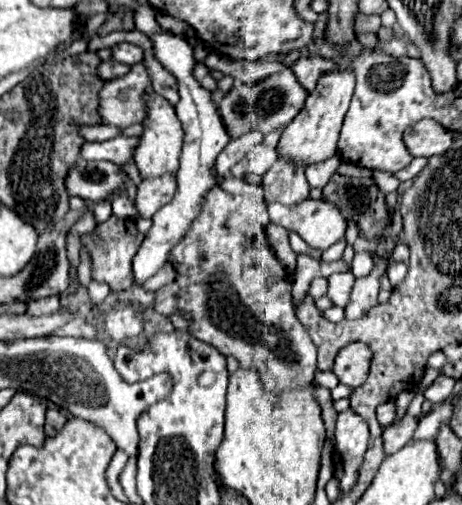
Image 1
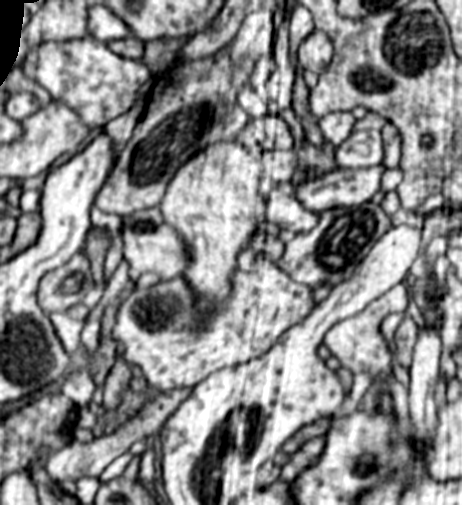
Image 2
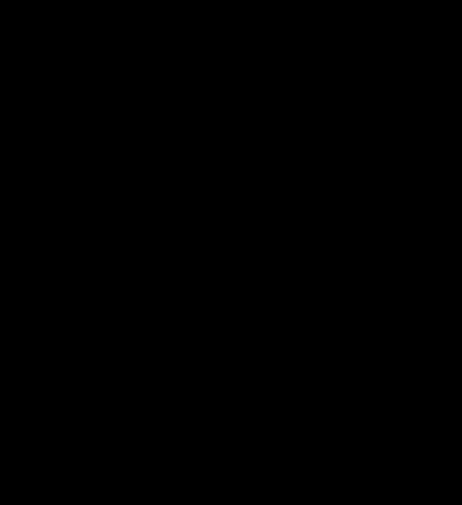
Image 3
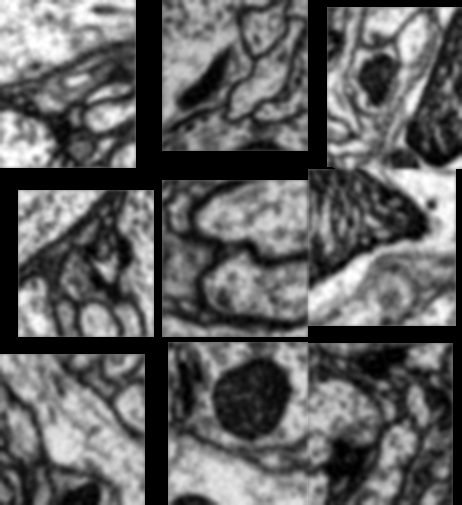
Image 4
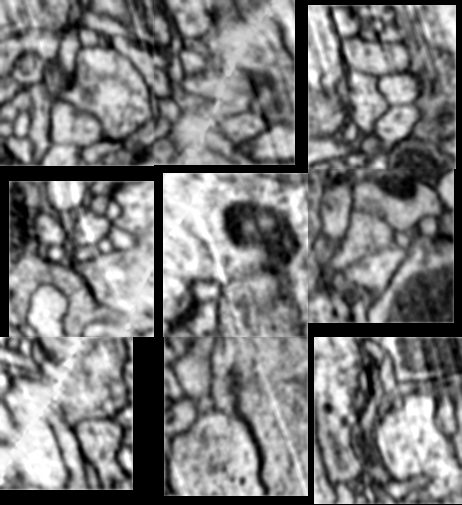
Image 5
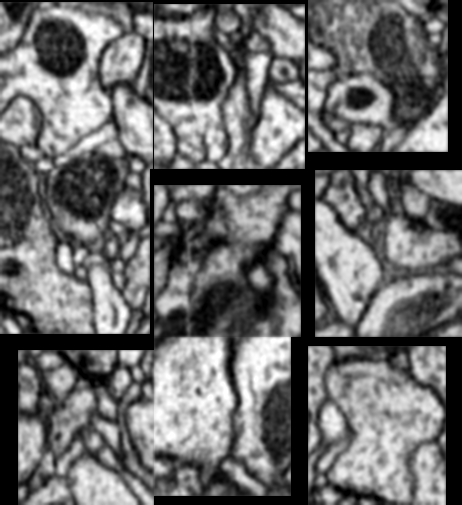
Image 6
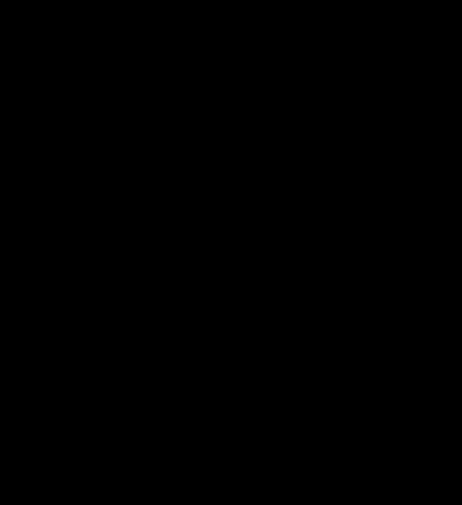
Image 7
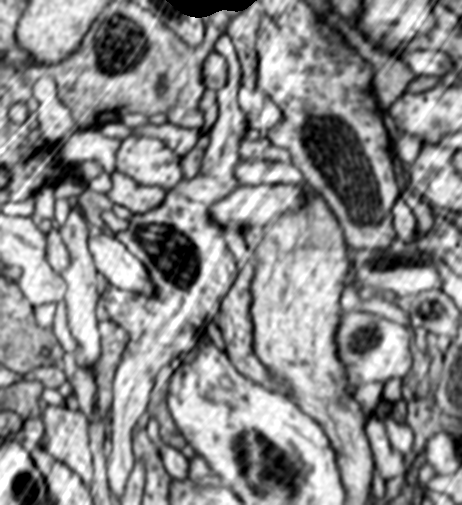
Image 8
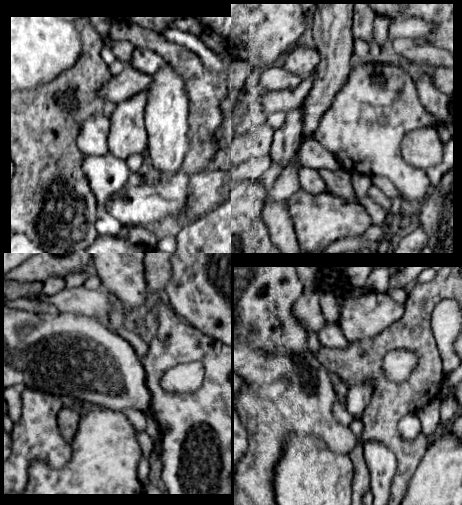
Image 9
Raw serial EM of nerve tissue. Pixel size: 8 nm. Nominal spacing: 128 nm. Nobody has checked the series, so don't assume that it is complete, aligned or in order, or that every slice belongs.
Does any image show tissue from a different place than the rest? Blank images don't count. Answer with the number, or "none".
4

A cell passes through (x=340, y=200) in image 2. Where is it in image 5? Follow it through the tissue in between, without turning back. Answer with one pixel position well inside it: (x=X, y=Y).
(x=65, y=126)

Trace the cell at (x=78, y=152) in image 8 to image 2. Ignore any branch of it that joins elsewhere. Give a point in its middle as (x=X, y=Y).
(x=392, y=137)

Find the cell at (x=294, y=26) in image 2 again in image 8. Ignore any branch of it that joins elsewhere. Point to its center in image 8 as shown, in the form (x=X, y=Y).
(x=187, y=261)

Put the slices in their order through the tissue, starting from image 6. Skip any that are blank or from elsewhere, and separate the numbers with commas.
6, 1, 9, 5, 8, 2

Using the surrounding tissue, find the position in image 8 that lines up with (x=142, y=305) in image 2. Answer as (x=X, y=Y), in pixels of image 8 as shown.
(x=369, y=332)

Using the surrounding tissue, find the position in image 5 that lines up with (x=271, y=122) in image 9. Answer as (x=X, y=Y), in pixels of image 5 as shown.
(x=187, y=93)

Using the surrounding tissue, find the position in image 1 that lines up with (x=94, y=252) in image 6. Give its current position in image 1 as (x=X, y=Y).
(x=361, y=287)

